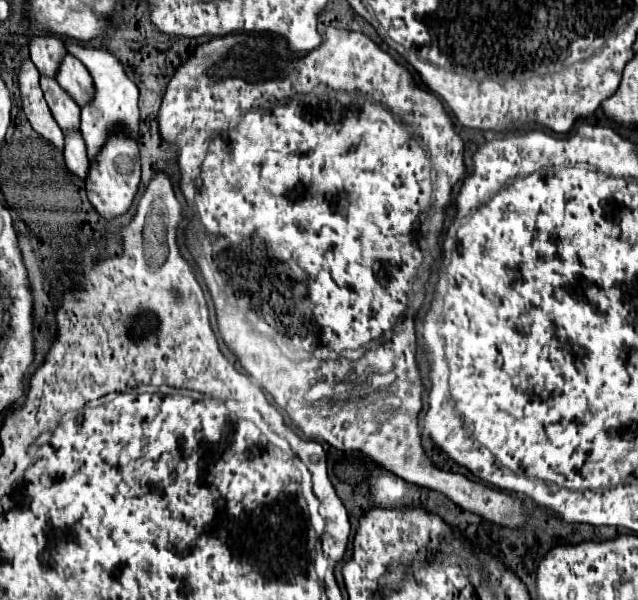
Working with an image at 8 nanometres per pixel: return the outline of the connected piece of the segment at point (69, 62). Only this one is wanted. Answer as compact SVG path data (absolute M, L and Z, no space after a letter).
M65 54L57 68L57 82L71 94L71 98L83 106L93 94L93 84L87 68L71 54Z

